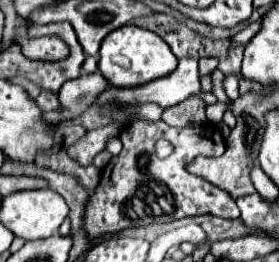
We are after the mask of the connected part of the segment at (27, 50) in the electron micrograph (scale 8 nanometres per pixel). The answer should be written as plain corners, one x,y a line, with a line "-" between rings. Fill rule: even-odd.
23,25
23,29
17,35
17,41
21,43
25,57
43,59
43,61
59,61
69,55
67,45
57,37
39,37
39,39
27,41
25,35
27,35
27,25

